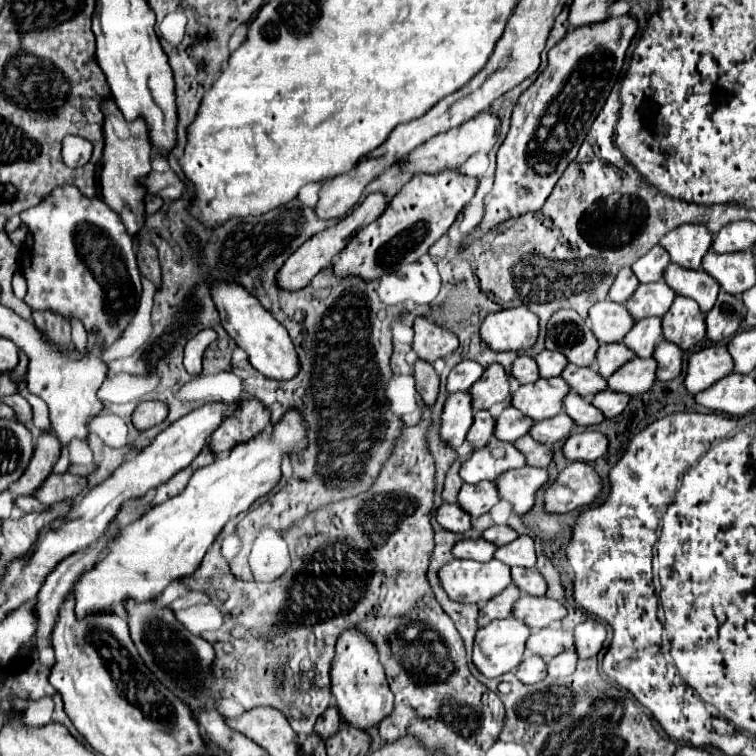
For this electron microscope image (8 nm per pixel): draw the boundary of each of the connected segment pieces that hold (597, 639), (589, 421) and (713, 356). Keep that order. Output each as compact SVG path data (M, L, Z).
M589 618L575 628L575 648L579 660L597 656L597 652L603 648L603 642L605 642L605 626L599 624L597 620Z
M569 392L563 400L563 410L573 418L577 426L595 426L603 422L603 414L595 406L575 392Z
M709 346L689 356L687 372L685 372L685 388L691 394L697 394L719 378L727 376L733 370L733 360L725 346Z

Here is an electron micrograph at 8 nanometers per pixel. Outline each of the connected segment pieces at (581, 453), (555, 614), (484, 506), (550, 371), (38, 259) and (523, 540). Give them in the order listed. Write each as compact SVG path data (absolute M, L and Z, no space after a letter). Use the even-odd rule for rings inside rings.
M577 432L563 444L563 456L571 462L593 462L607 452L609 440L601 432Z
M523 594L515 606L511 616L515 616L517 620L525 622L531 630L541 630L545 626L549 626L555 620L561 620L567 614L565 606L561 606L557 600L551 598L537 598L537 596L527 596Z
M485 480L479 484L463 484L459 490L459 496L457 496L457 504L473 518L483 516L497 502L499 502L499 496L497 496L495 484L485 482Z
M543 350L535 356L535 362L539 366L539 376L541 378L553 378L559 376L563 372L563 368L567 366L567 358L561 356L561 352L551 352L551 350Z
M59 186L55 188L39 206L33 206L25 212L19 214L21 216L21 222L27 226L27 238L21 246L21 274L25 276L27 280L27 296L25 296L25 304L31 308L31 310L51 310L55 314L61 314L65 320L71 320L71 318L77 318L89 338L101 346L111 346L123 332L125 328L129 326L129 322L133 320L135 312L137 312L137 306L139 306L139 298L141 298L141 272L137 268L137 260L135 260L135 250L133 250L133 238L127 234L125 226L123 226L123 220L119 220L119 214L115 214L101 198L87 198L83 196L75 186Z
M517 536L511 544L501 546L495 550L495 560L507 564L507 566L521 566L521 568L533 568L535 566L535 546L531 536Z

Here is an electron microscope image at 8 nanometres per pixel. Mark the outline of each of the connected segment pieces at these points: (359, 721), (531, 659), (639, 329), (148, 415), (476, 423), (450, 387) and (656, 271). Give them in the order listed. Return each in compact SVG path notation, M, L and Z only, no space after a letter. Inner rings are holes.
M345 630L335 650L337 654L331 668L331 684L335 708L339 710L341 720L361 730L371 730L379 726L379 722L387 718L393 710L393 694L387 686L385 672L379 664L375 646L359 630Z
M527 656L527 658L519 664L515 676L517 676L523 684L535 684L535 682L545 680L545 676L547 676L547 666L545 666L545 662L543 662L539 656Z
M661 318L639 320L623 338L623 344L635 352L639 358L649 358L653 354L655 342L661 338Z
M151 400L151 402L139 402L139 406L133 412L133 426L143 432L153 426L159 426L169 414L167 404L161 400Z
M487 410L475 412L473 414L473 426L467 432L467 442L473 448L483 448L489 442L489 438L493 436L493 426L495 426L495 420Z
M463 360L449 372L445 388L447 388L447 392L467 392L471 388L471 384L479 380L481 374L483 374L483 368L477 362Z
M655 246L645 256L641 256L631 266L631 270L645 284L645 282L661 280L663 278L663 270L665 270L667 264L669 264L669 254L661 246Z

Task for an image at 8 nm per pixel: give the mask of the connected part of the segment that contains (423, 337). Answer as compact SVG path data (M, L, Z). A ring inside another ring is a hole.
M417 316L413 328L415 328L413 350L425 362L435 362L437 358L449 356L459 346L457 336L451 330L431 322L425 316Z

